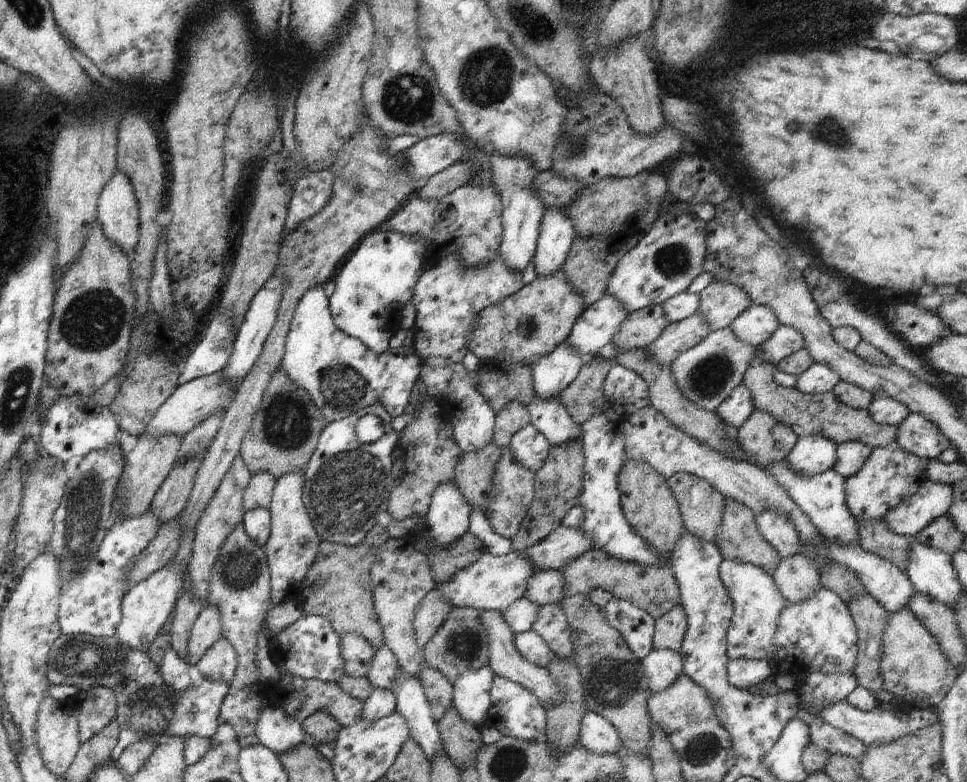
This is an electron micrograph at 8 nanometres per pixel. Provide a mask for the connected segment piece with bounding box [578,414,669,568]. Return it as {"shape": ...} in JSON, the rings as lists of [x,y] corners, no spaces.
{"shape":[[[606,414],[595,415],[581,425],[581,437],[584,456],[584,475],[582,490],[578,494],[579,505],[584,510],[584,522],[580,530],[590,538],[596,550],[602,550],[606,556],[618,558],[622,562],[632,562],[638,566],[664,568],[668,566],[666,559],[650,542],[646,542],[640,534],[632,530],[621,510],[620,492],[618,490],[618,472],[627,460],[624,450],[624,434],[618,422],[610,422]]]}

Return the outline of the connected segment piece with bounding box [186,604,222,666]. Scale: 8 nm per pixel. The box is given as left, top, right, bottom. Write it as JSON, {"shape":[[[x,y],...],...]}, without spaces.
{"shape":[[[205,604],[198,619],[194,622],[190,639],[188,640],[188,658],[186,662],[194,666],[200,658],[222,637],[220,614],[214,606]]]}

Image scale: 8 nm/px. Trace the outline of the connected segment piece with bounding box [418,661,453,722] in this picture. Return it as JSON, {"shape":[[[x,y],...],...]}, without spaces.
{"shape":[[[423,661],[418,672],[418,678],[421,681],[426,699],[430,704],[434,721],[440,720],[446,713],[446,710],[452,705],[453,685],[448,678],[438,672],[434,666]]]}

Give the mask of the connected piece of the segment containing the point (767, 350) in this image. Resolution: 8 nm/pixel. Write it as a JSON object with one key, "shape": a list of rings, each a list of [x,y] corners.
{"shape":[[[780,325],[780,328],[772,334],[772,338],[768,338],[766,343],[760,344],[757,348],[766,354],[772,364],[777,365],[786,356],[805,349],[805,346],[804,336],[798,330],[792,326]]]}

